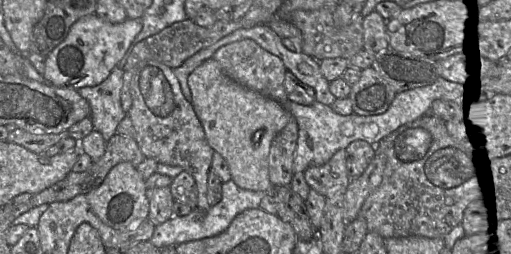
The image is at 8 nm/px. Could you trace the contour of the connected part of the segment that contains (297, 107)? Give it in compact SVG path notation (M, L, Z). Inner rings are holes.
M438 77L432 84L398 93L386 112L379 115L361 116L357 114L340 115L331 106L314 101L311 105L288 102L288 110L298 124L298 142L293 162L293 175L312 166L326 164L333 155L353 141L363 140L376 145L400 126L415 121L431 113L431 105L435 100L452 101L456 104L464 99L474 99L478 96L465 96L465 87L459 83Z

